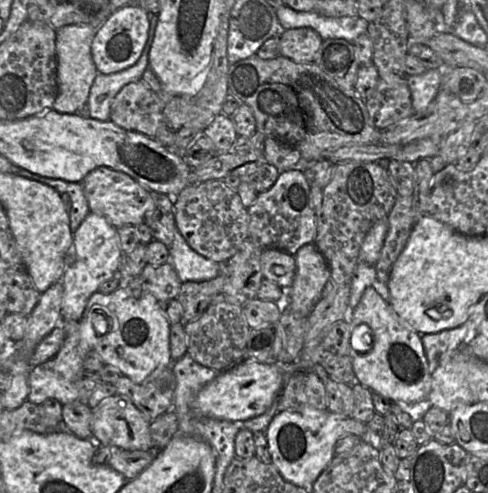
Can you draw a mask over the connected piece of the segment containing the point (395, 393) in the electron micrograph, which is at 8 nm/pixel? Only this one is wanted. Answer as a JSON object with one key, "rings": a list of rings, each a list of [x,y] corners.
{"rings":[[[373,286],[367,287],[365,289],[359,303],[357,304],[357,306],[355,308],[353,308],[353,317],[352,317],[352,320],[351,320],[351,323],[350,323],[350,325],[351,325],[351,334],[352,334],[353,329],[356,326],[360,325],[360,324],[366,324],[373,331],[373,346],[368,352],[364,352],[364,353],[357,352],[351,347],[351,337],[350,337],[350,354],[349,354],[349,356],[352,360],[352,366],[353,366],[353,371],[354,371],[355,376],[356,376],[356,380],[361,385],[370,389],[372,392],[378,393],[381,396],[390,399],[392,402],[397,402],[397,403],[400,403],[400,404],[410,406],[412,404],[419,403],[423,400],[427,400],[427,397],[428,397],[428,394],[429,394],[429,391],[430,391],[430,388],[431,388],[432,375],[429,371],[429,365],[428,365],[428,361],[427,361],[427,358],[426,358],[426,355],[425,355],[425,352],[424,352],[423,344],[421,342],[421,336],[403,318],[401,318],[395,312],[395,310],[392,308],[392,306],[389,304],[389,302],[387,302],[385,299],[383,299],[377,293],[377,291],[375,290],[375,288]]]}

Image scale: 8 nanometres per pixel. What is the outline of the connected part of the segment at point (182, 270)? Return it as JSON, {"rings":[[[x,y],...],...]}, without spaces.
{"rings":[[[177,230],[169,249],[169,261],[174,267],[180,281],[208,281],[221,271],[221,264],[214,262],[194,251]]]}

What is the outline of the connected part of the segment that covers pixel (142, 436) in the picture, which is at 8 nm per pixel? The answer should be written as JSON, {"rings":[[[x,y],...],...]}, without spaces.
{"rings":[[[115,395],[93,409],[91,432],[103,446],[151,451],[151,422],[128,397]]]}

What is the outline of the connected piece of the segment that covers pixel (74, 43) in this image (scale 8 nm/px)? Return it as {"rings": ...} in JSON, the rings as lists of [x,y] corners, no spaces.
{"rings":[[[72,24],[56,31],[57,96],[52,109],[59,113],[74,114],[88,100],[90,88],[99,73],[91,52],[97,29],[90,24]]]}

